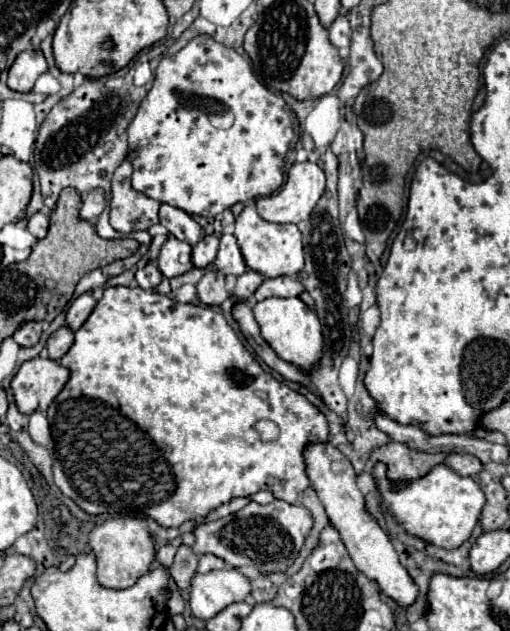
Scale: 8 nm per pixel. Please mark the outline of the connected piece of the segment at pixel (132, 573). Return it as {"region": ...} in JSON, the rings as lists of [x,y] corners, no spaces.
{"region":[[[116,517],[106,519],[102,525],[96,525],[90,531],[90,547],[98,559],[98,581],[110,589],[132,587],[138,577],[142,577],[154,561],[154,543],[148,533],[146,519],[136,517]]]}

